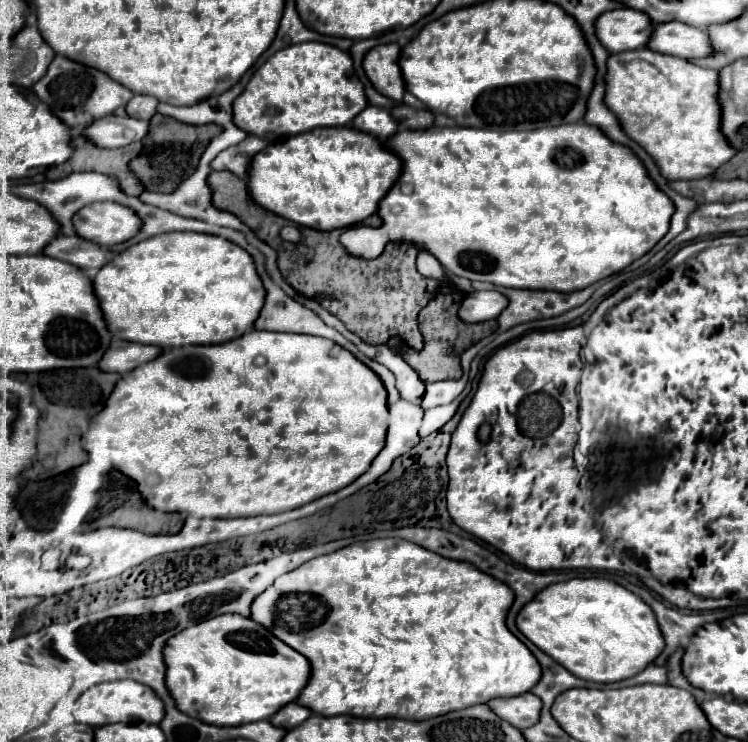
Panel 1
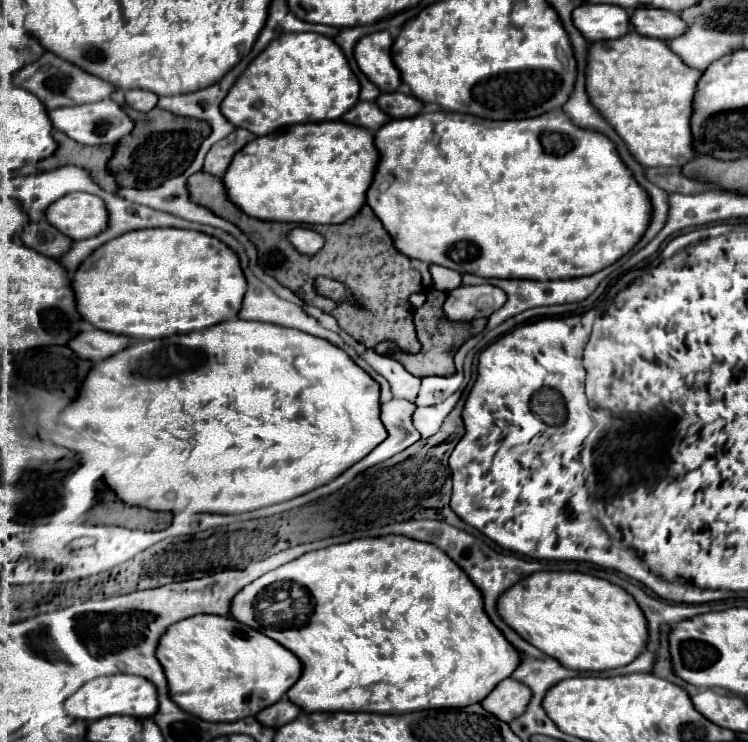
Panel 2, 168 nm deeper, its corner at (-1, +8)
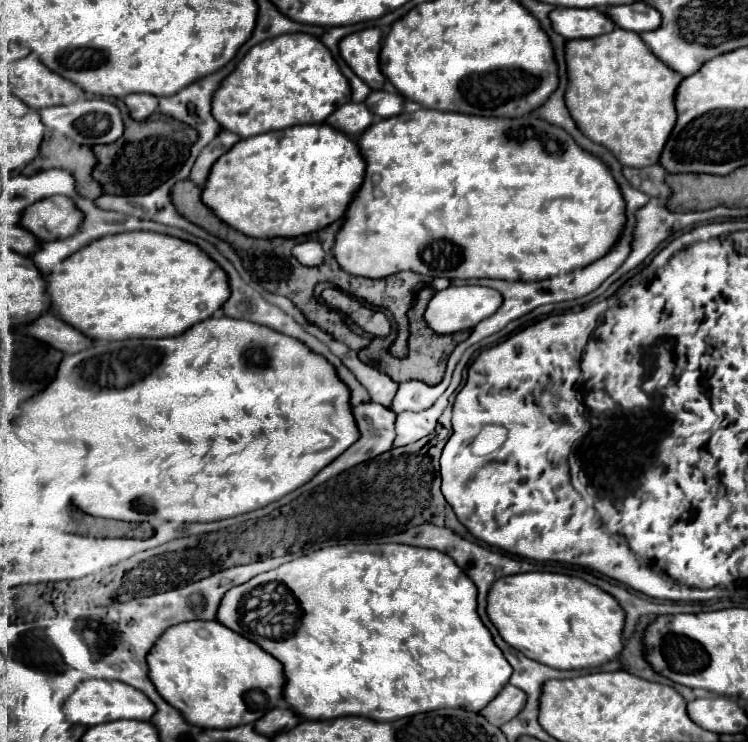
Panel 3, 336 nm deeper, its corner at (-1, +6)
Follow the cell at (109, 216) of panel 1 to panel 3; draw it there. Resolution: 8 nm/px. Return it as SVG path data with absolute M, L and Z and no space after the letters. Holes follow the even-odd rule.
M49 196L23 212L21 226L31 230L41 242L51 242L71 236L79 228L79 220L83 220L83 212L79 212L71 198Z

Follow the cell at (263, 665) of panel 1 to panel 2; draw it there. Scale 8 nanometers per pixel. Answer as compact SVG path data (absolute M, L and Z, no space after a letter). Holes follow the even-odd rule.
M201 614L175 622L159 640L157 660L165 670L171 700L185 712L207 722L237 722L245 716L257 716L263 708L279 702L301 676L301 662L295 654L277 642L271 642L271 638L265 638L257 630L241 626L241 622L231 616Z

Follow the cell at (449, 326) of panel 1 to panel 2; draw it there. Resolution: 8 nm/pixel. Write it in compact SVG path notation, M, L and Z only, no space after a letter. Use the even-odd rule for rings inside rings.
M429 290L427 292L427 300L423 306L419 306L415 310L415 328L417 328L417 336L419 336L419 342L421 342L421 350L417 354L405 354L401 352L399 348L375 348L379 354L383 356L389 356L389 358L395 358L403 368L407 368L407 372L415 374L417 378L423 378L423 376L451 376L455 374L455 366L453 366L453 354L459 350L459 346L479 334L487 320L473 320L473 322L451 322L447 320L447 316L443 314L443 302L445 302L445 296L443 292L439 290Z

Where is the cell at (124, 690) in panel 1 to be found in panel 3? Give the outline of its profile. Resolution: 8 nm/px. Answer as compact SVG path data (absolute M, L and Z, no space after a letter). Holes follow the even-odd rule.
M85 680L79 684L79 688L65 700L63 712L67 722L71 724L83 724L83 726L97 726L111 720L151 720L155 714L155 704L143 696L137 688L131 688L129 684L117 682L117 680Z

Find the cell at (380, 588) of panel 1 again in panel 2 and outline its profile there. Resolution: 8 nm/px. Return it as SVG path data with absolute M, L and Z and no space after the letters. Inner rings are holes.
M381 536L381 538L361 538L351 540L345 544L333 544L323 550L307 552L303 558L297 558L295 562L289 562L287 566L275 568L273 572L263 574L243 590L235 594L231 600L231 618L237 622L259 630L267 638L279 642L287 650L291 650L303 664L303 674L291 686L287 692L289 700L295 702L303 712L377 712L377 714L403 714L413 710L425 710L425 708L459 708L481 702L501 680L509 678L513 670L519 666L519 652L505 640L505 636L493 626L493 622L487 618L483 610L483 598L475 586L471 586L471 580L443 550L437 546L415 542L405 536Z

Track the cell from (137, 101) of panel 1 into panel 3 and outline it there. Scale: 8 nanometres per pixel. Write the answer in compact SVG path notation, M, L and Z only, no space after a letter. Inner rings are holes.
M129 94L125 96L125 104L131 112L131 118L135 120L145 120L159 104L159 98L153 94Z

